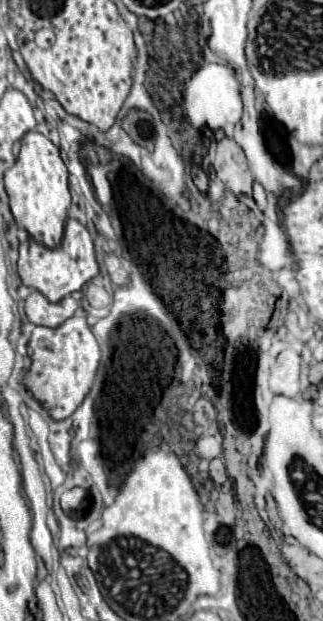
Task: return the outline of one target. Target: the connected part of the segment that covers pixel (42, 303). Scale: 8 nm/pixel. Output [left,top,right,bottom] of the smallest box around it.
[25,291,79,327]

